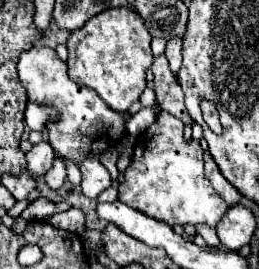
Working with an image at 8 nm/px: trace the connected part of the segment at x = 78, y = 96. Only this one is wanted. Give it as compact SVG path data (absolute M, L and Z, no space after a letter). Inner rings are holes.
M30 48L20 54L18 74L28 92L28 98L34 102L46 102L58 108L60 120L48 126L50 146L66 158L74 158L82 170L82 194L96 198L102 190L110 188L112 179L106 166L100 162L100 152L108 146L118 146L126 134L124 116L112 112L106 102L102 102L94 90L86 90L68 78L66 64L56 56L52 48Z

